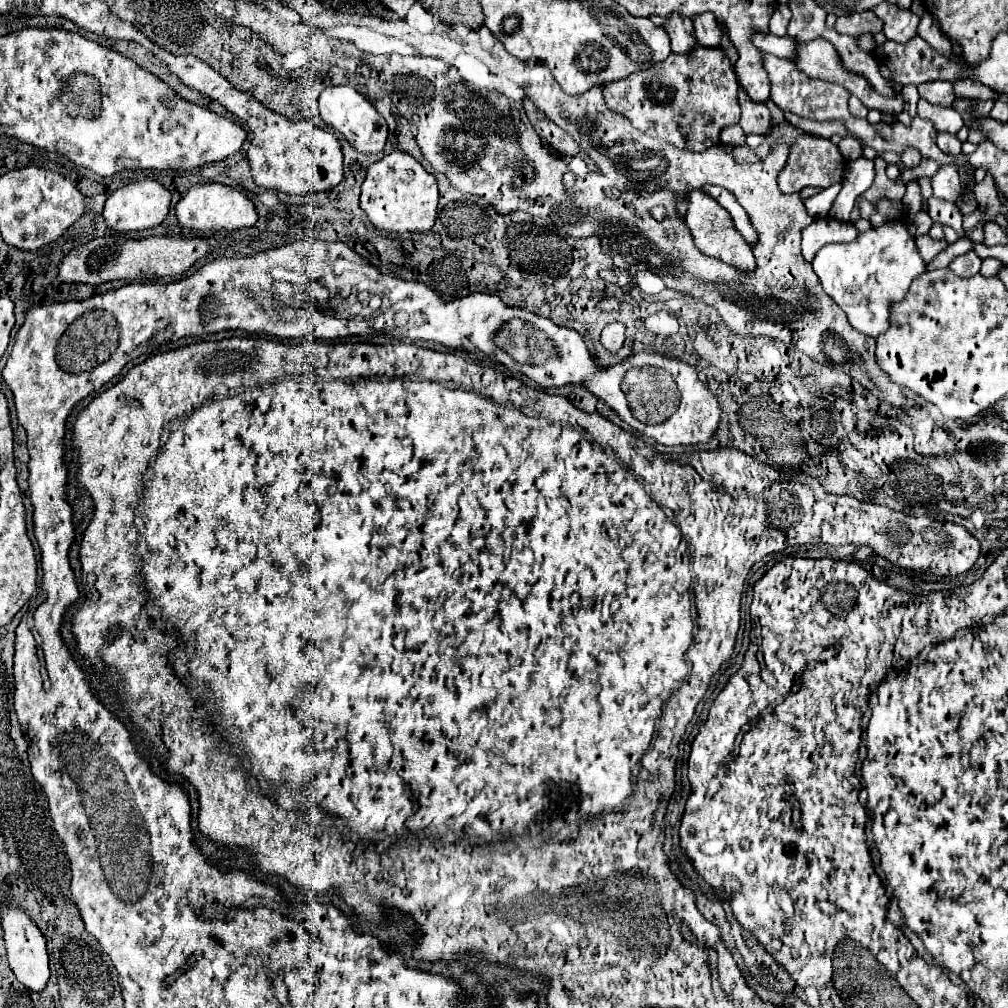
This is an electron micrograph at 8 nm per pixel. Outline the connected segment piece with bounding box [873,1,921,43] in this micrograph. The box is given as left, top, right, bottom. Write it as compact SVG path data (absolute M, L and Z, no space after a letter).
M881 3L879 7L873 9L873 13L883 19L885 23L885 37L887 39L893 39L897 43L905 43L905 41L911 41L913 37L917 37L917 25L919 25L919 17L913 15L911 11L907 9L899 9L895 3Z

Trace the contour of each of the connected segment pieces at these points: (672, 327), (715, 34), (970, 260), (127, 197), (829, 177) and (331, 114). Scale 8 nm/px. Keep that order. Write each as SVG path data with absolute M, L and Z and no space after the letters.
M659 311L659 313L651 315L651 317L647 317L643 327L645 327L647 333L651 333L651 335L655 335L655 337L661 335L663 341L667 341L669 337L673 337L673 335L679 331L677 319L675 319L673 315L669 315L667 311Z
M701 13L693 17L693 31L699 45L717 47L721 41L721 31L717 27L717 19L713 17L713 13Z
M973 251L961 257L955 257L949 263L949 269L953 269L953 273L957 273L959 277L971 277L973 273L979 273L979 267L981 267L981 259Z
M145 179L137 183L129 183L121 189L117 189L105 203L105 223L109 229L119 231L119 233L131 233L131 231L145 231L153 229L163 223L163 219L169 213L169 203L171 203L171 193L157 181Z
M809 133L797 137L797 141L791 147L791 157L785 169L779 175L779 189L783 193L799 193L803 187L829 187L833 183L841 183L847 173L847 163L843 161L837 145L833 145L829 139L813 137Z
M327 87L321 97L318 98L318 108L321 111L323 121L335 129L339 135L343 135L343 139L359 153L379 153L385 147L387 141L387 123L385 119L375 111L375 107L355 89L351 87Z

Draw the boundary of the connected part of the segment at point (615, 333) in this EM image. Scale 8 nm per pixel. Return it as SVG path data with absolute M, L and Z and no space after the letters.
M611 323L601 333L601 343L609 353L617 353L625 341L625 327L621 323Z

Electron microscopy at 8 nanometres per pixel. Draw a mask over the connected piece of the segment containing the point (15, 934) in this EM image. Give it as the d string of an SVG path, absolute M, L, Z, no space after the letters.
M3 907L1 909L1 927L5 933L5 947L7 947L7 957L9 957L9 965L11 971L15 973L17 981L27 987L33 993L39 993L47 987L49 983L49 967L47 967L47 949L45 949L45 937L43 933L35 927L35 923L27 917L27 913L23 913L17 907Z

